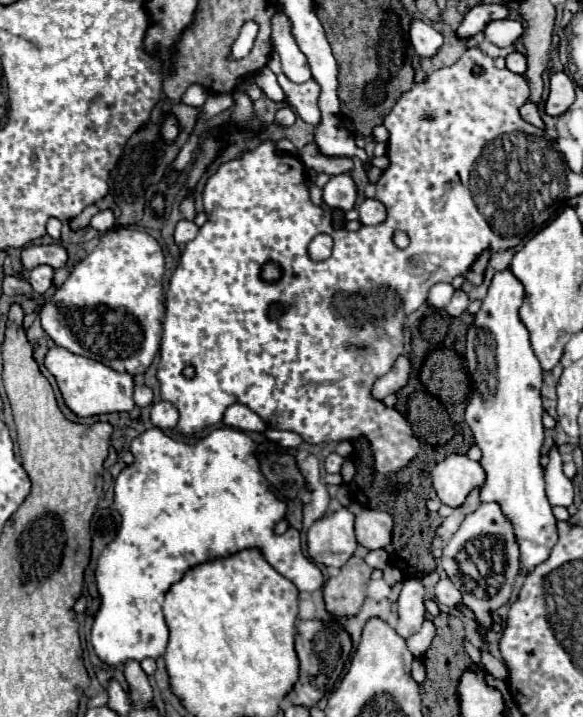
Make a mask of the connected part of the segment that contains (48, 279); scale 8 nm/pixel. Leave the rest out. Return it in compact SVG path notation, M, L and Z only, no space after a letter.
M38 266L30 272L30 286L36 294L44 294L54 282L54 270L50 266Z

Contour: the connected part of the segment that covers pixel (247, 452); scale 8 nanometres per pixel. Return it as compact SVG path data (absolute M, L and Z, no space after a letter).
M152 428L152 430L146 430L144 434L140 434L138 438L132 440L130 444L130 452L134 456L134 462L130 466L126 466L118 478L116 478L116 498L114 498L114 506L116 510L120 512L122 516L122 526L120 526L120 532L116 534L116 538L102 550L100 558L98 558L98 564L96 564L96 584L98 584L98 592L100 592L100 610L96 612L94 616L94 626L92 626L92 646L98 654L98 658L110 666L118 666L118 664L124 664L126 660L138 660L142 662L144 658L158 658L164 654L164 648L168 644L168 628L164 624L164 616L162 616L162 602L164 602L164 594L168 592L168 588L178 582L184 572L200 562L206 562L210 558L218 558L218 556L226 556L226 554L234 554L242 548L262 548L264 552L264 558L282 574L286 576L288 580L292 580L296 584L298 590L304 590L304 592L314 592L318 588L322 588L322 572L318 570L318 566L304 556L302 552L302 546L300 546L300 534L298 530L290 528L286 530L282 536L274 536L274 526L284 518L284 512L286 512L286 504L276 500L270 492L268 492L268 482L264 480L264 476L260 474L258 470L258 458L254 456L254 450L256 450L256 444L240 430L234 430L234 428L216 428L212 430L208 436L200 438L196 444L184 444L184 442L178 442L178 440L172 440L170 436L166 436L160 428Z

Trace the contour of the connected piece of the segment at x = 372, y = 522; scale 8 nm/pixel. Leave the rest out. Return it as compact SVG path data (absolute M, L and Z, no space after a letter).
M360 504L348 506L356 514L356 540L368 550L386 548L392 540L394 518L388 512L364 508Z

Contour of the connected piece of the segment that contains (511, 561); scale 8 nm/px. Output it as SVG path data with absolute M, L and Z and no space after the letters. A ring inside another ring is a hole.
M498 502L480 504L474 514L468 514L464 518L458 532L452 536L452 540L442 550L442 568L446 570L448 578L456 584L456 588L462 592L464 604L476 614L478 632L480 634L490 632L492 610L498 610L500 606L504 606L510 600L516 574L520 572L520 546L516 542L516 532L512 530L512 522L508 522L508 518L504 518L504 512L500 510ZM482 534L492 534L492 536L482 536Z

